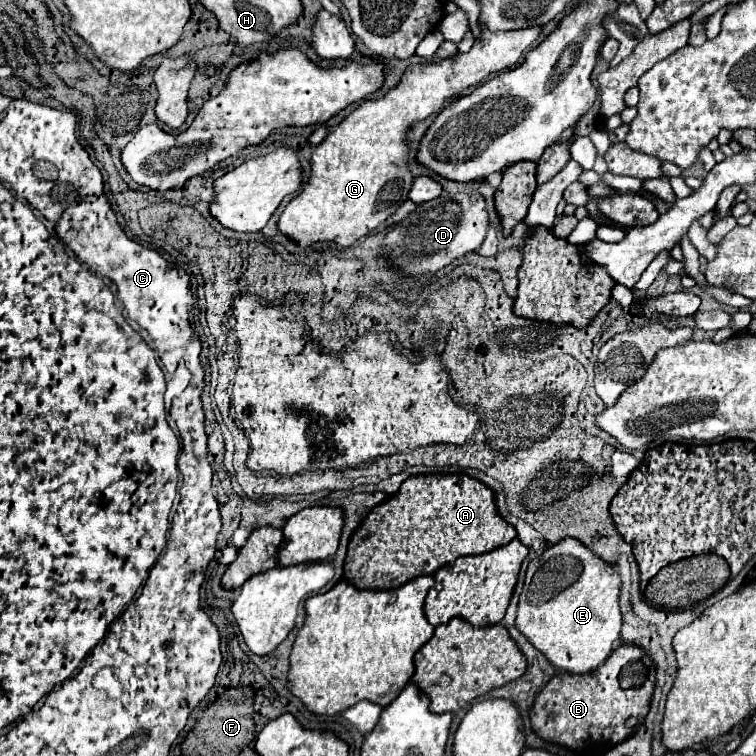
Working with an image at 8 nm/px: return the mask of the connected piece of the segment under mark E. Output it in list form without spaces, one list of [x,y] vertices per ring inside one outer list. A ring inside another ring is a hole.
[[[573,537],[561,539],[559,543],[549,545],[541,557],[537,557],[529,563],[525,585],[523,585],[523,591],[519,597],[515,627],[559,671],[589,673],[605,663],[605,659],[611,655],[611,651],[615,649],[615,645],[619,641],[619,631],[621,631],[619,589],[621,589],[621,579],[613,565],[609,565],[601,557],[593,555],[577,539],[573,539]]]

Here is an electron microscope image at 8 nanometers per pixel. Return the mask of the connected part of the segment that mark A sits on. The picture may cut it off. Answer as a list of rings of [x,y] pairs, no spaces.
[[[417,475],[405,479],[401,489],[371,509],[371,513],[355,529],[347,547],[343,579],[357,589],[389,591],[419,575],[433,575],[437,569],[458,557],[493,551],[495,547],[507,545],[515,537],[515,529],[497,515],[493,491],[477,479],[471,479],[469,475]]]

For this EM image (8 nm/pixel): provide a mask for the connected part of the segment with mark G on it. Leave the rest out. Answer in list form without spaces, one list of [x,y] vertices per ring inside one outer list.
[[[541,27],[497,33],[481,31],[471,51],[457,53],[437,65],[415,65],[385,97],[361,103],[313,149],[311,177],[299,195],[283,209],[277,231],[295,241],[301,249],[321,241],[351,247],[367,237],[367,233],[391,217],[409,195],[413,175],[407,169],[407,129],[431,113],[441,111],[443,101],[449,97],[481,83],[491,73],[513,67],[535,43],[539,33]]]

